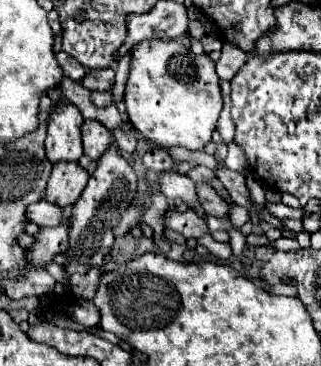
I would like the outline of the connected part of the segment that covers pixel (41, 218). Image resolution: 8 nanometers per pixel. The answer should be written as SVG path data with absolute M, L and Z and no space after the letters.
M37 201L27 207L27 219L39 227L57 227L57 223L63 221L63 209L55 207L55 203Z

